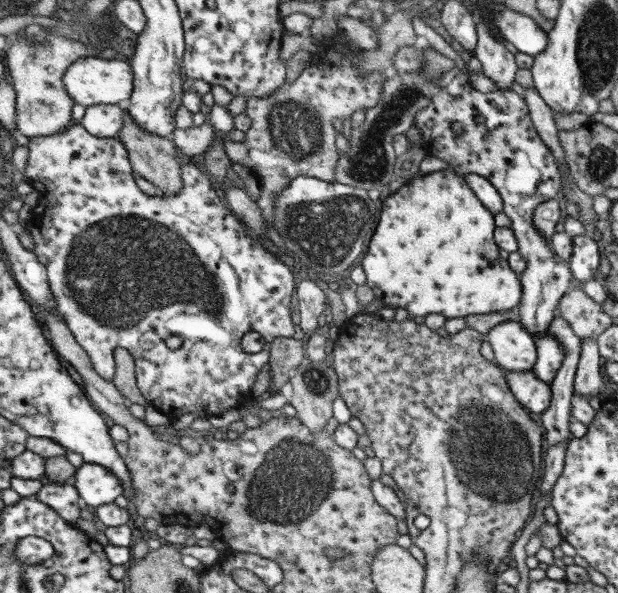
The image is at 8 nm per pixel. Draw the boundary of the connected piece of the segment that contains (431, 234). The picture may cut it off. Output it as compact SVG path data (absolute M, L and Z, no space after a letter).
M445 169L414 176L390 193L381 202L377 227L369 239L368 250L364 253L364 257L362 257L360 261L360 267L366 273L365 284L372 290L374 299L379 299L384 306L393 309L403 307L406 309L408 317L424 317L429 313L437 313L445 318L463 318L465 315L510 311L514 306L517 306L520 301L521 285L518 275L509 268L506 261L502 261L500 258L500 253L498 252L499 247L493 240L494 229L493 214L478 201L478 198L475 197L472 190L464 181L462 174L457 174L450 169Z

